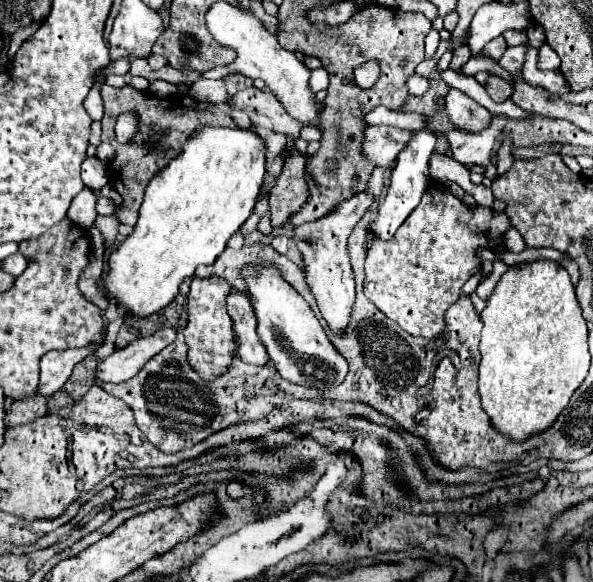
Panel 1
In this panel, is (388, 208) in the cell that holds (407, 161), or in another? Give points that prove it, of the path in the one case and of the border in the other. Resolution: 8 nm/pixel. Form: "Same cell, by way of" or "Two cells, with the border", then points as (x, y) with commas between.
Same cell, by way of (391, 200)

